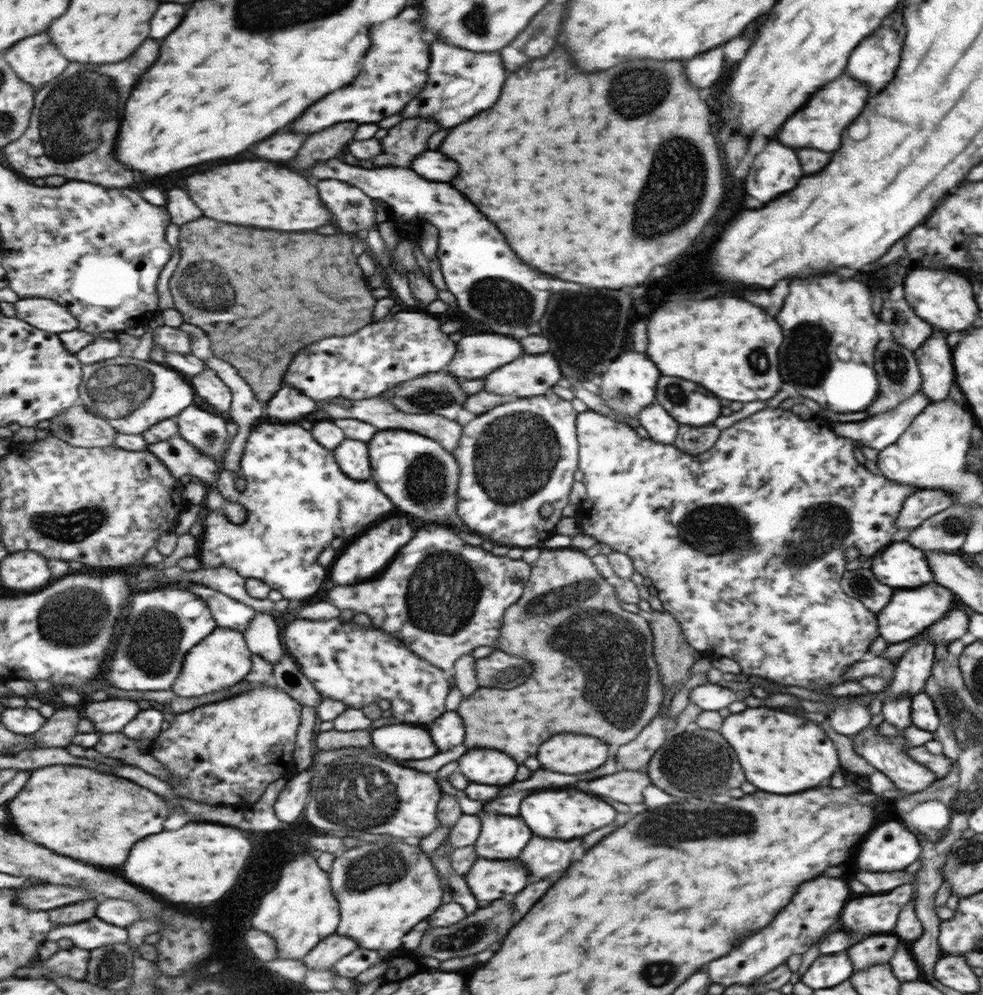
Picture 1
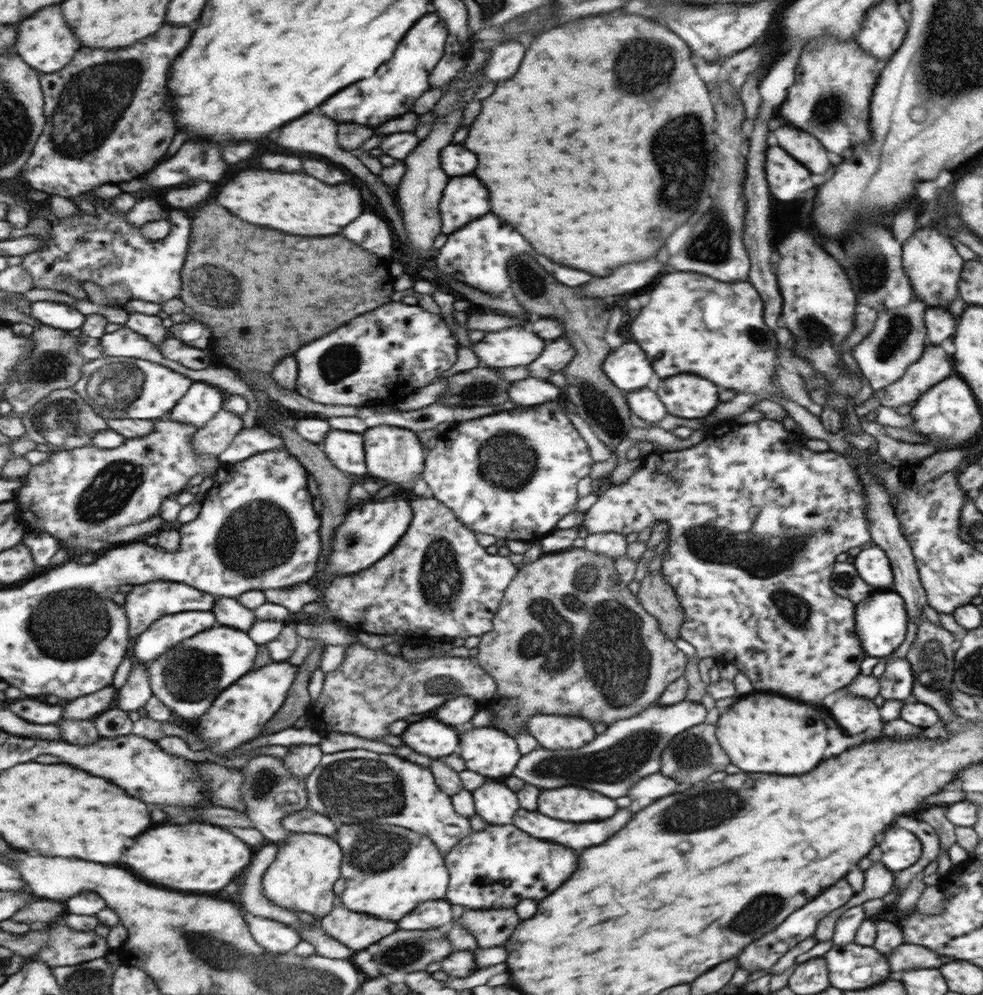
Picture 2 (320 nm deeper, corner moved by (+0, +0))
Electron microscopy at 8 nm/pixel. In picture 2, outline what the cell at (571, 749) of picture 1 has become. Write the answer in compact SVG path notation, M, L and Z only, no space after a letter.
M534 714L527 719L526 729L541 748L551 750L583 748L595 736L591 724L577 716Z

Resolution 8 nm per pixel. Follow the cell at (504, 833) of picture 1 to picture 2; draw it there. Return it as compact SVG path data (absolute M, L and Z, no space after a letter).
M491 780L483 786L477 787L472 793L476 804L476 813L485 818L489 825L514 824L513 818L521 806L519 806L517 792L513 792L509 786L501 784L499 780Z

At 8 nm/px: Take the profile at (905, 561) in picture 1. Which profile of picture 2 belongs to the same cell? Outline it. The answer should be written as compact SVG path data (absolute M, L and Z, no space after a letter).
M877 545L864 546L859 554L853 557L852 564L858 575L873 588L887 588L894 584L894 578L891 578L890 559Z

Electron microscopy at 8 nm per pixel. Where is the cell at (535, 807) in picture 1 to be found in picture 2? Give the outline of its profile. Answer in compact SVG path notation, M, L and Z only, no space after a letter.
M585 788L543 790L537 798L537 810L563 822L593 822L615 814L615 802L599 792Z

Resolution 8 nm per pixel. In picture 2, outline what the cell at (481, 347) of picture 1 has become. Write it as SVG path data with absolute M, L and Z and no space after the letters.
M519 326L501 332L489 332L483 342L475 344L475 354L483 366L515 368L527 366L543 350L543 340Z

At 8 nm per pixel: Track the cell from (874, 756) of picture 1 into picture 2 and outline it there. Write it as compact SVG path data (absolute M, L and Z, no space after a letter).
M845 693L835 700L831 706L831 716L839 720L839 728L851 736L859 734L867 728L881 730L881 720L877 714L877 706L871 699L857 698L853 693Z

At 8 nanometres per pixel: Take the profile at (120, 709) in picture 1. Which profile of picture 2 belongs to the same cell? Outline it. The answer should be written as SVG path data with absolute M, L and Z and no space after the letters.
M137 660L131 668L127 682L118 689L117 708L137 711L154 697L150 681L150 665Z

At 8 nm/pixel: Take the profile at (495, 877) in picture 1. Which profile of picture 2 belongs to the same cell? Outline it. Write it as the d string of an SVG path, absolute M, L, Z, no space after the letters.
M488 824L485 830L471 831L469 836L462 838L449 854L446 854L445 859L450 870L449 891L445 899L451 904L460 904L464 909L471 910L515 908L525 898L539 902L549 892L553 892L561 882L565 882L577 864L577 854L571 848L535 840L514 824Z

